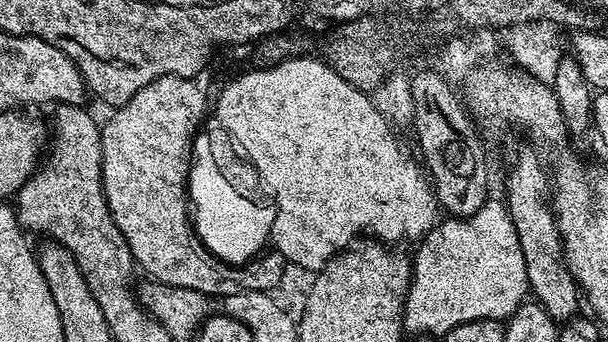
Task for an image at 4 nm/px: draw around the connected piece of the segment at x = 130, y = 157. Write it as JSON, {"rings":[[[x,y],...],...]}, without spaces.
{"rings":[[[169,74],[152,80],[148,88],[140,88],[128,104],[117,107],[102,128],[102,183],[108,208],[116,220],[116,228],[124,232],[128,240],[130,257],[147,270],[149,277],[156,282],[163,282],[176,288],[192,288],[201,294],[225,296],[239,294],[245,290],[277,291],[282,277],[288,271],[286,257],[277,252],[266,252],[253,259],[254,274],[250,268],[231,266],[222,262],[198,239],[192,225],[192,210],[188,205],[188,183],[190,163],[194,153],[194,139],[199,133],[198,125],[202,117],[208,114],[206,94],[198,87],[193,78],[177,78]]]}

